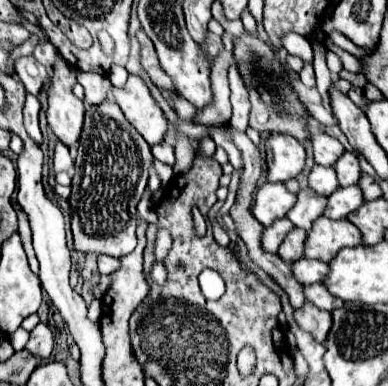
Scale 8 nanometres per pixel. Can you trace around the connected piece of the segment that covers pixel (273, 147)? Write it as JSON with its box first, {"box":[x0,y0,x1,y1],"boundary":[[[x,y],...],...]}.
{"box":[265,133,305,181],"boundary":[[[275,133],[265,141],[269,175],[267,181],[289,181],[305,167],[305,147],[291,135]]]}

